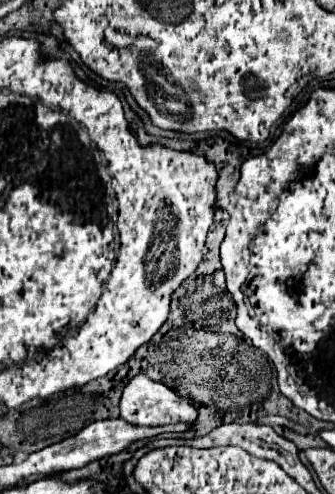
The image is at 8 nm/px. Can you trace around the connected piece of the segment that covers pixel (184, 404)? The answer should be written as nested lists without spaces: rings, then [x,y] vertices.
[[[136,375],[128,381],[122,399],[120,399],[120,417],[132,425],[150,425],[150,427],[158,427],[158,425],[168,425],[168,423],[190,423],[196,421],[198,411],[196,407],[184,399],[178,397],[170,387],[166,387],[164,383],[156,383],[152,379],[148,379],[146,375]]]

